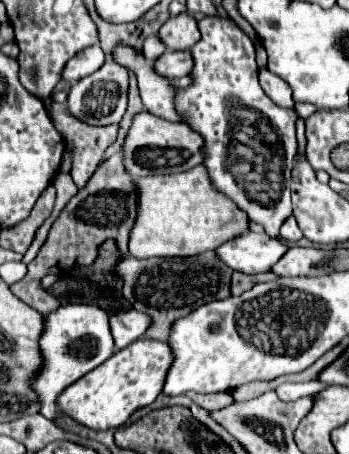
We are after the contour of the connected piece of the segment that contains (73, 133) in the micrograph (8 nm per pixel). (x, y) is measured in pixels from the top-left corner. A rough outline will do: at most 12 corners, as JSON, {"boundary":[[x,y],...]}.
{"boundary":[[48,101],[54,125],[74,147],[72,179],[86,185],[120,125],[88,125]]}

